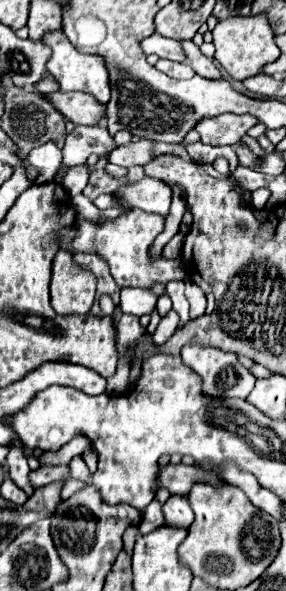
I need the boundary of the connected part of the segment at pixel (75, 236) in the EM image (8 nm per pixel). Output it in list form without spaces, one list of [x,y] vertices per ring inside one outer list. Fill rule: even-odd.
[[[130,210],[116,220],[106,220],[104,224],[92,224],[88,220],[78,220],[78,228],[68,228],[62,232],[62,248],[70,252],[96,252],[110,264],[110,274],[120,288],[152,288],[154,284],[168,284],[170,280],[184,278],[184,266],[180,260],[166,260],[164,256],[152,258],[150,246],[154,238],[164,230],[164,218],[156,214],[146,214],[140,210]]]

